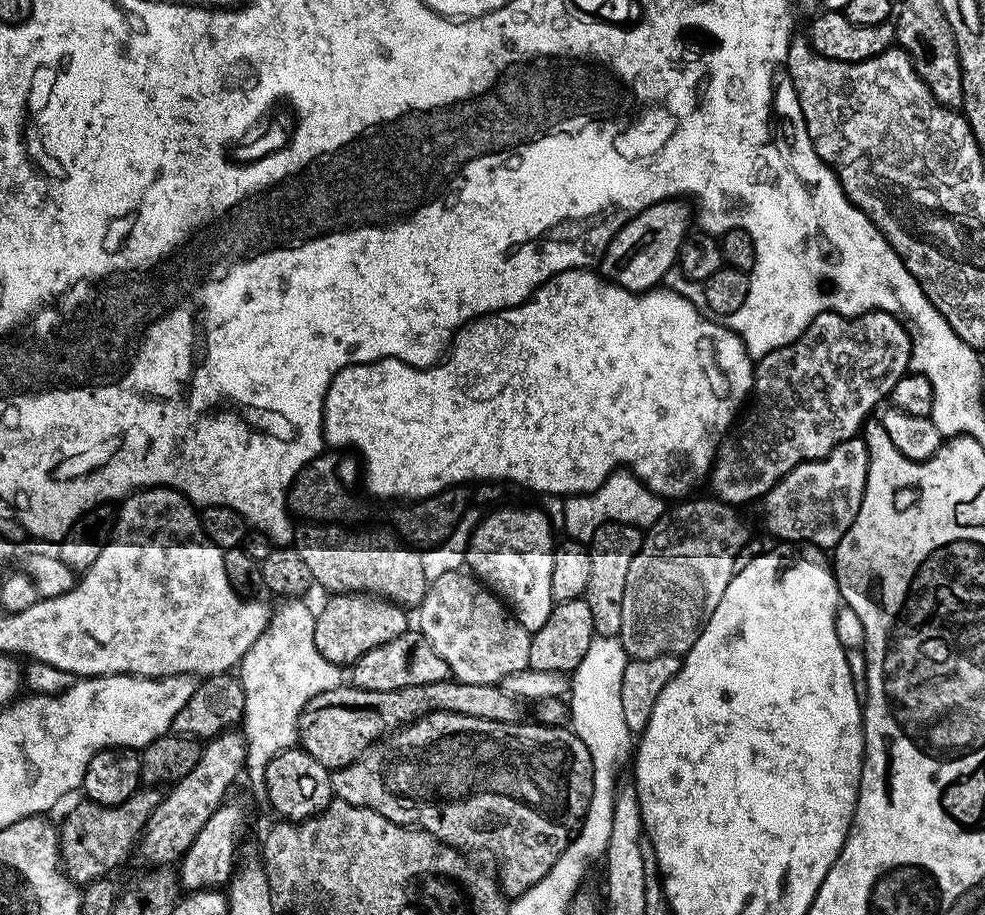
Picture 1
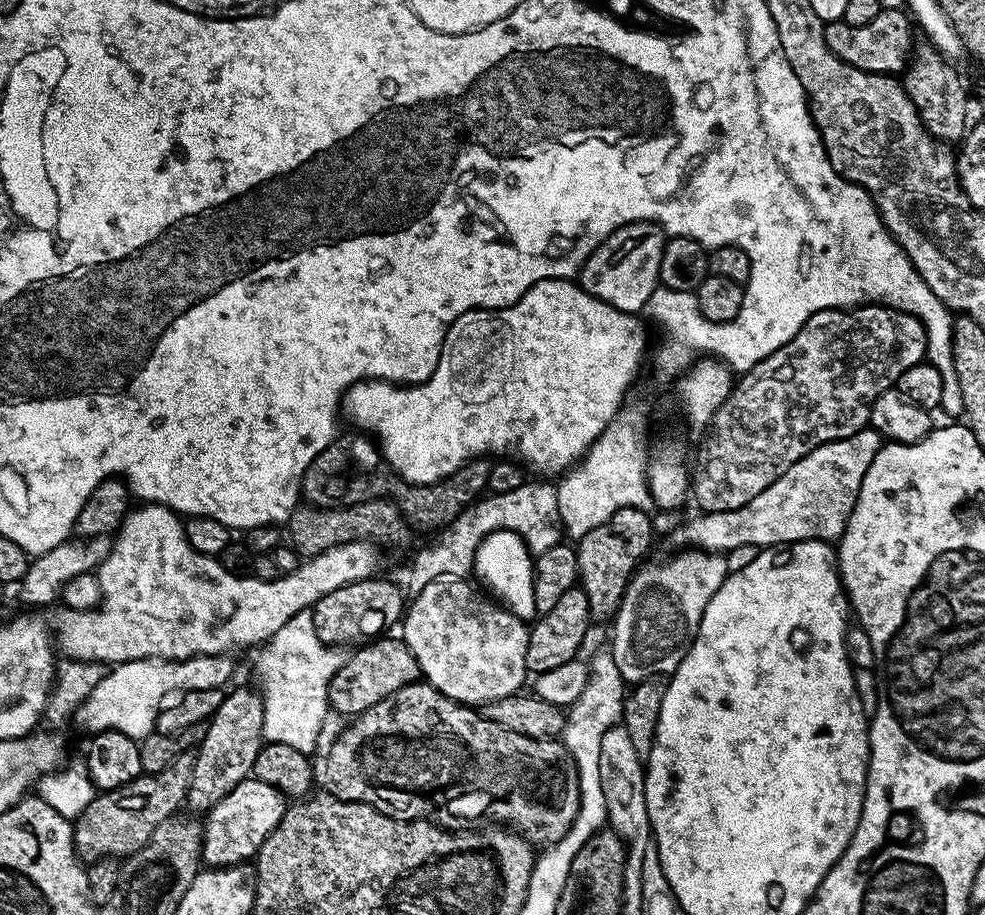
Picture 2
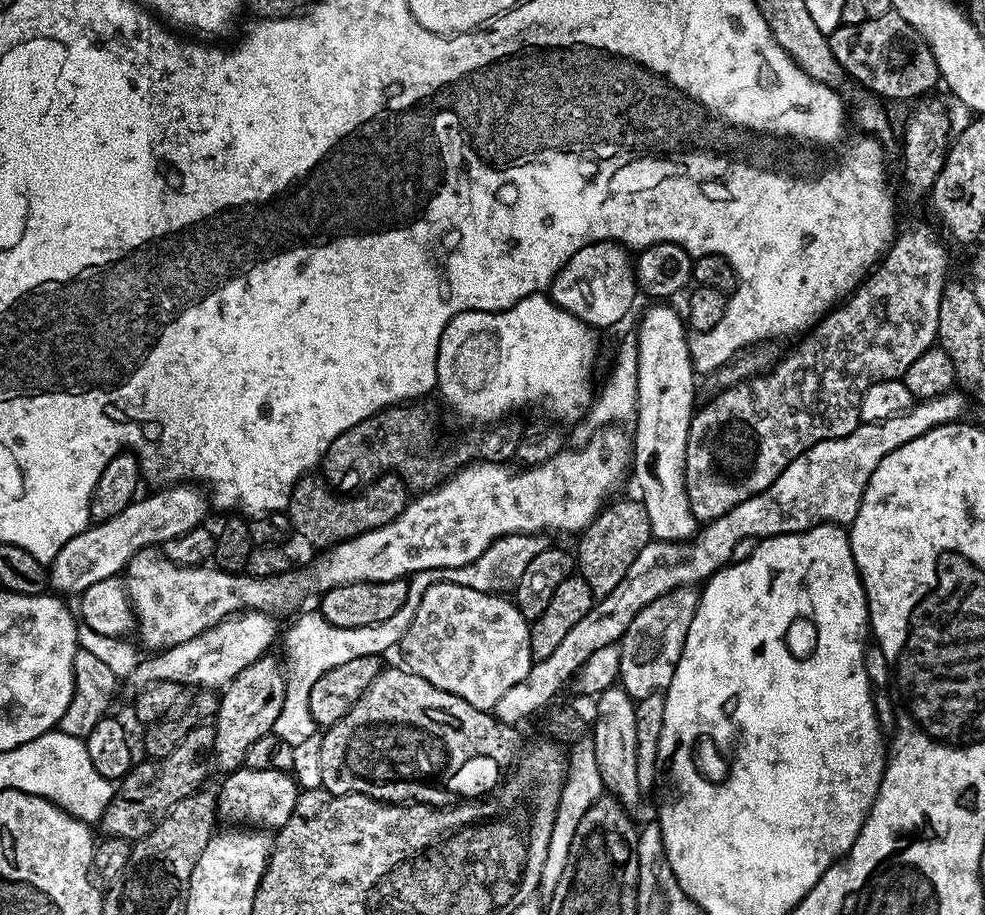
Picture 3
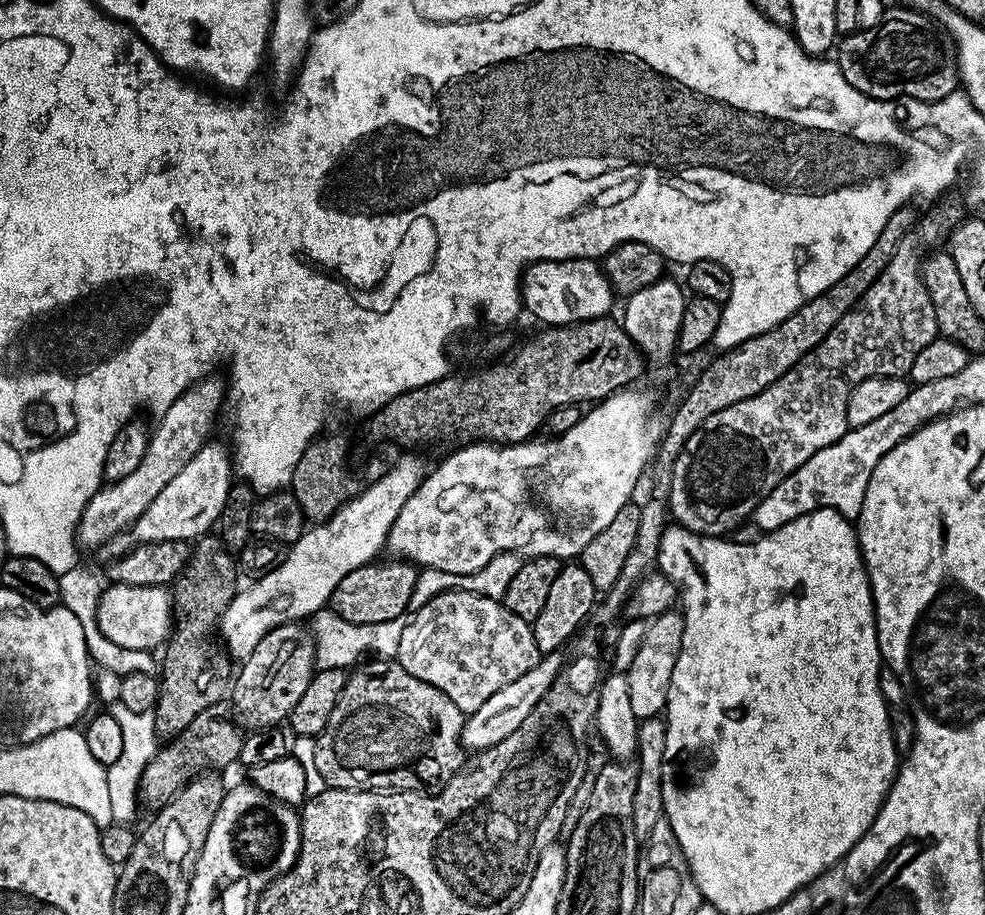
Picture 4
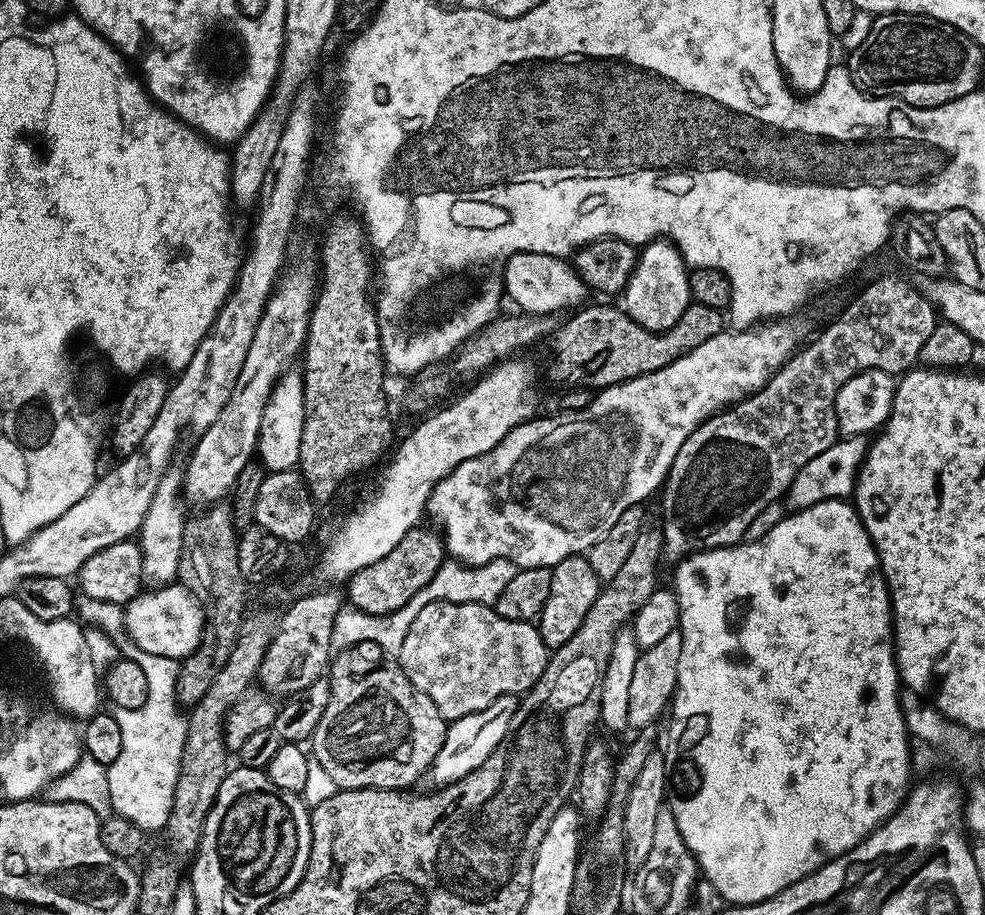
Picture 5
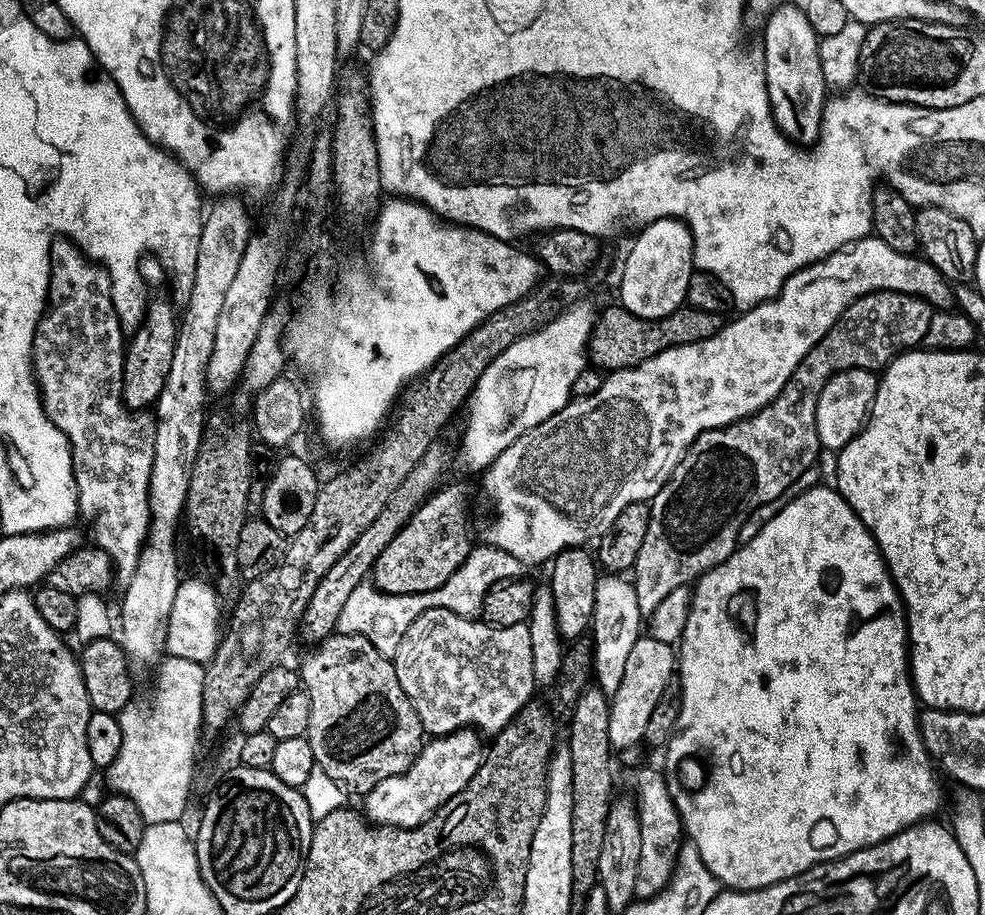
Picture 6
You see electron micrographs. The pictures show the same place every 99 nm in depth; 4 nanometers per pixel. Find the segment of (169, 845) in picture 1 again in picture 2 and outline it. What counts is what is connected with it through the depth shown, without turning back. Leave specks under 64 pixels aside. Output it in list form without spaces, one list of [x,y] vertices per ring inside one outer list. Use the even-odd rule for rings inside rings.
[[[238,688],[225,695],[222,706],[208,721],[208,733],[195,753],[196,760],[192,764],[192,785],[186,804],[193,808],[189,808],[193,813],[207,814],[239,782],[251,775],[254,759],[264,746],[263,721],[264,701],[255,689]]]

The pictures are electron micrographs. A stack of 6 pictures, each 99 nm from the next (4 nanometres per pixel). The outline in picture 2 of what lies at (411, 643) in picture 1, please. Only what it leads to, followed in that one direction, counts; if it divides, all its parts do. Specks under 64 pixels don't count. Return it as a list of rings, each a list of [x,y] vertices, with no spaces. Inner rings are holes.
[[[376,638],[357,647],[357,652],[353,656],[349,655],[338,674],[334,674],[328,687],[328,703],[335,715],[337,712],[340,716],[355,718],[370,706],[390,698],[390,694],[402,690],[402,686],[417,683],[421,679],[420,666],[403,639],[384,639],[388,638]]]

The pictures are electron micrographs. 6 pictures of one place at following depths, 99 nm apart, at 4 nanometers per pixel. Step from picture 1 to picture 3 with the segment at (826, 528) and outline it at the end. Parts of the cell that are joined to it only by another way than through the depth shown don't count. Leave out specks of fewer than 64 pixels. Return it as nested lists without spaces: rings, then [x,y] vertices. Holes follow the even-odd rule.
[[[960,390],[943,392],[940,396],[919,401],[894,418],[873,424],[861,422],[842,438],[823,440],[810,446],[801,456],[794,458],[782,474],[778,474],[770,487],[754,498],[746,498],[746,502],[734,506],[734,510],[722,514],[722,518],[707,521],[701,527],[704,529],[701,532],[699,529],[687,542],[649,540],[646,546],[642,546],[638,558],[634,558],[630,570],[626,570],[626,578],[622,578],[610,594],[599,597],[593,603],[586,618],[579,620],[567,632],[550,658],[535,661],[530,674],[502,694],[492,709],[493,715],[502,724],[519,725],[524,718],[544,707],[567,684],[569,687],[590,654],[602,650],[602,646],[620,641],[630,622],[634,622],[634,614],[638,614],[642,606],[650,606],[654,598],[662,598],[662,594],[675,588],[696,586],[707,581],[709,576],[731,561],[731,551],[742,538],[805,532],[819,524],[851,526],[858,514],[858,506],[862,506],[862,494],[870,482],[870,474],[878,470],[878,462],[882,462],[886,454],[898,450],[898,446],[906,446],[906,442],[914,442],[914,438],[932,432],[938,426],[957,423],[963,417],[960,416],[964,412],[963,394]]]

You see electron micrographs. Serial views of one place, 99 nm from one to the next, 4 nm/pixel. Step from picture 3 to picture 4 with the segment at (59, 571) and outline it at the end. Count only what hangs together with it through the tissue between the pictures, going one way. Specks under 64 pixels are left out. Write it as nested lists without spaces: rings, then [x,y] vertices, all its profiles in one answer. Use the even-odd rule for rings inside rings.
[[[203,444],[186,470],[181,470],[174,479],[150,502],[131,528],[119,532],[113,540],[108,540],[99,549],[98,555],[104,562],[125,556],[137,544],[162,542],[163,540],[186,540],[195,542],[207,536],[219,525],[222,506],[226,506],[226,494],[234,483],[234,460],[220,444]]]

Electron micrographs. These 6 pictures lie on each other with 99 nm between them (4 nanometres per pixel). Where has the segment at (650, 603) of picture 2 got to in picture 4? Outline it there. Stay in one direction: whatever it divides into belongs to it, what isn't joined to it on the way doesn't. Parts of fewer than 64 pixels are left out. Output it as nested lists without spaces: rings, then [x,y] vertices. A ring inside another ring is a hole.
[[[676,610],[664,612],[648,624],[646,634],[642,638],[642,646],[638,646],[638,654],[634,654],[634,662],[630,662],[626,673],[630,690],[630,707],[633,708],[637,721],[660,716],[665,711],[670,674],[674,674],[674,662],[678,662],[678,650],[682,650],[683,629],[683,615]]]

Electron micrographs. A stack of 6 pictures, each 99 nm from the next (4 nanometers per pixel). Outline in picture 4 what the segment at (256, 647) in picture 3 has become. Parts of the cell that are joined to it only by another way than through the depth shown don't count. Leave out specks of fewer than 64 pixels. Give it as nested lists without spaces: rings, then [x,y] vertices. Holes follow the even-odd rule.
[[[403,456],[395,461],[394,467],[385,476],[378,478],[378,482],[371,484],[365,492],[343,504],[337,512],[332,513],[329,520],[317,523],[304,531],[298,542],[294,542],[288,548],[288,556],[282,562],[282,566],[278,566],[278,570],[270,570],[265,576],[253,579],[249,588],[241,587],[237,591],[230,606],[226,606],[226,610],[220,616],[218,625],[219,639],[220,636],[224,639],[223,647],[233,661],[244,661],[253,653],[258,642],[276,627],[303,621],[303,616],[305,618],[315,616],[317,610],[331,601],[334,586],[338,586],[338,582],[342,582],[342,578],[346,578],[350,570],[358,570],[364,564],[373,563],[379,557],[376,555],[385,551],[388,535],[398,514],[402,514],[402,506],[406,506],[406,498],[410,498],[410,494],[418,490],[426,475],[426,467],[424,468],[423,462],[418,457]]]

